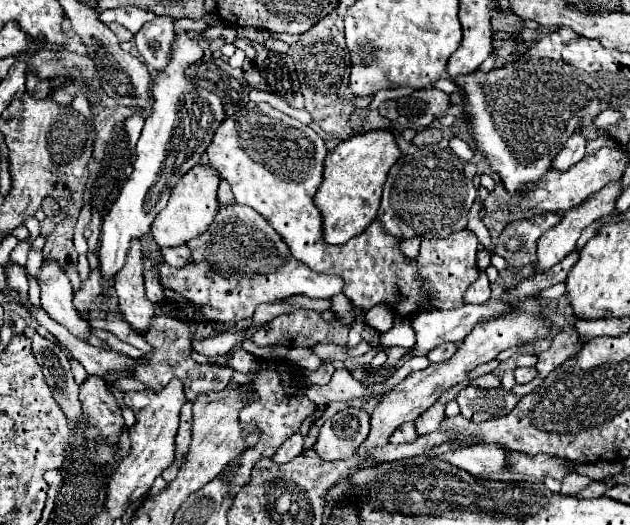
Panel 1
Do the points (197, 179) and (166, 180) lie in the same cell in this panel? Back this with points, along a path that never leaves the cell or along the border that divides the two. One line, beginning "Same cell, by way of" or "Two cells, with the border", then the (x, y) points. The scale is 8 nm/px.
Two cells, with the border (165, 208), (169, 202), (173, 187), (177, 186), (181, 177), (186, 175), (187, 171), (192, 170), (193, 167), (196, 167), (203, 161), (207, 161)

